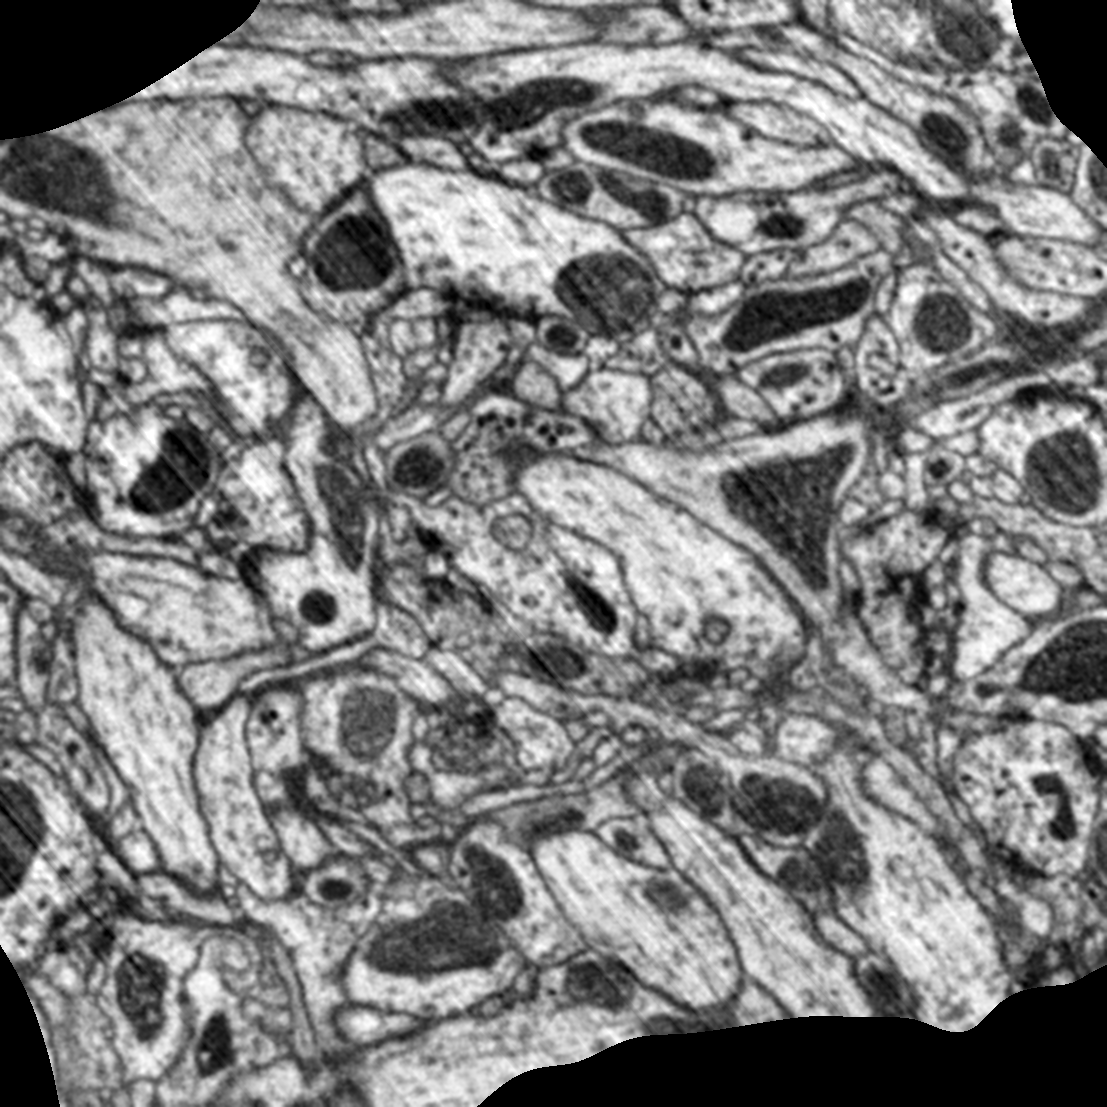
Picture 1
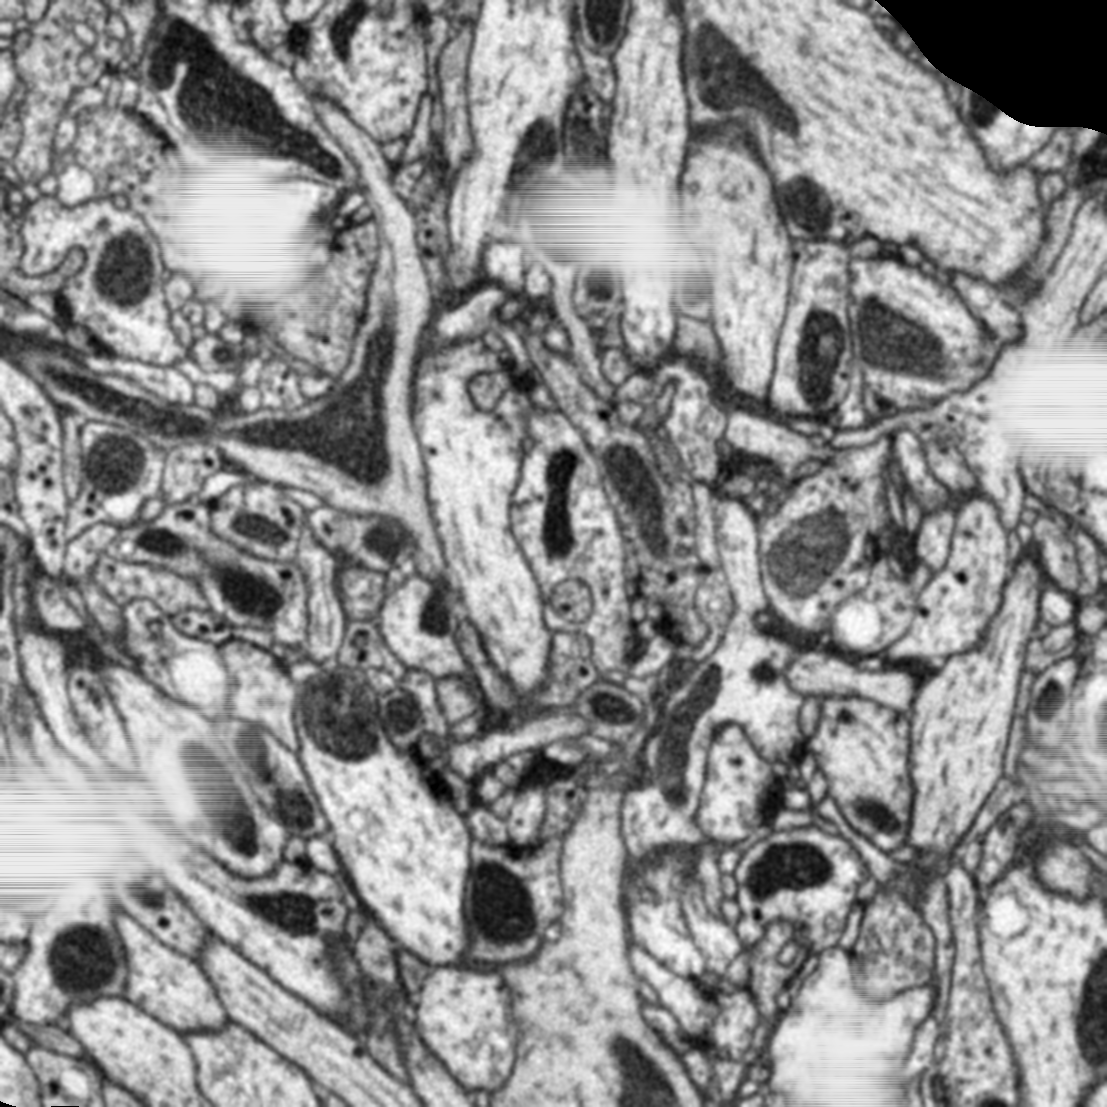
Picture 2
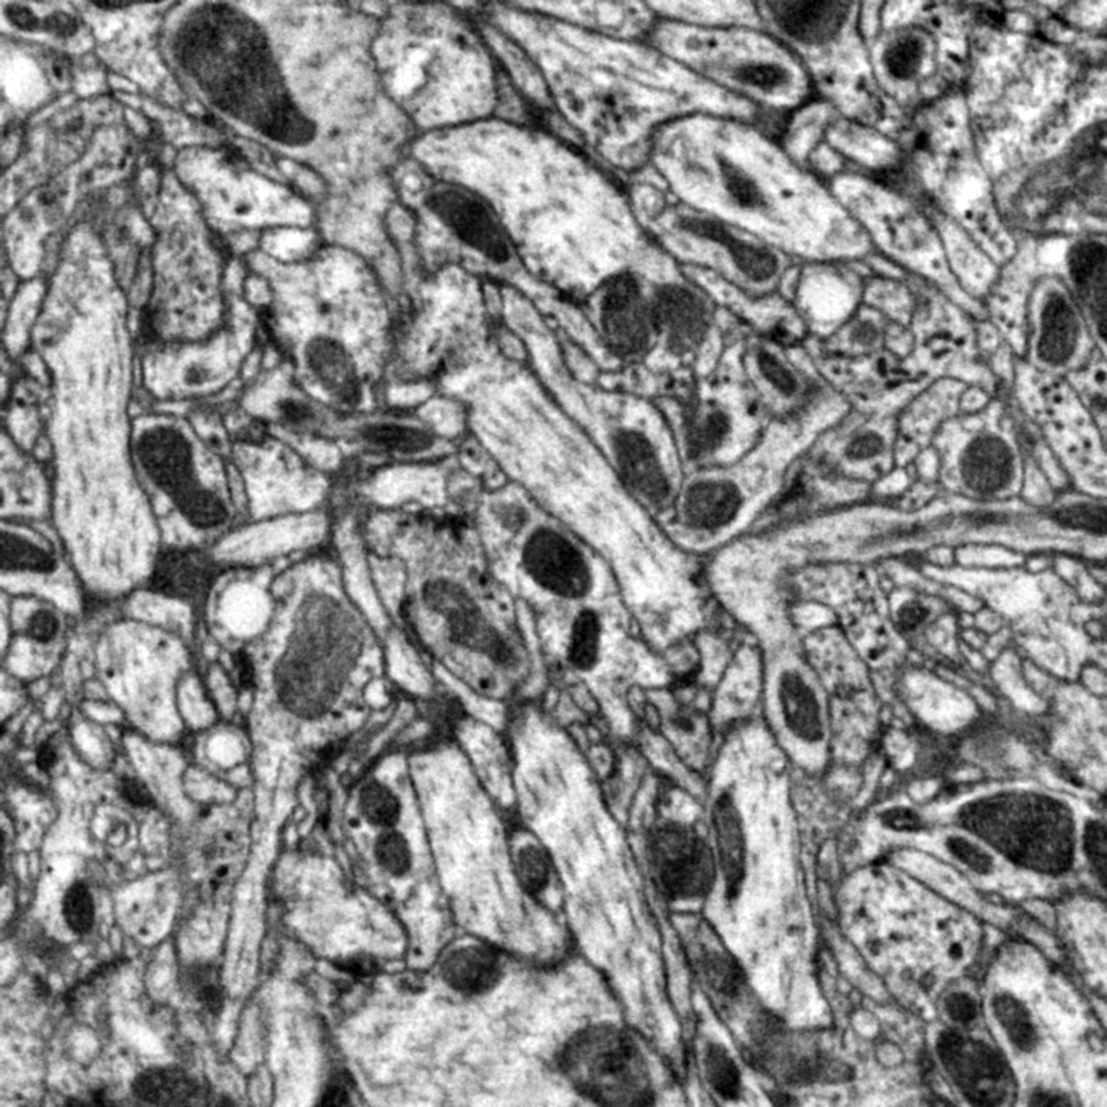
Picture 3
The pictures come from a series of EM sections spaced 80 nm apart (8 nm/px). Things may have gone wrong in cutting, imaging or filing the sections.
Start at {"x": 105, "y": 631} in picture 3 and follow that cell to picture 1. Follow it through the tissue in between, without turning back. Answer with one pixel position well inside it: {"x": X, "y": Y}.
{"x": 223, "y": 770}

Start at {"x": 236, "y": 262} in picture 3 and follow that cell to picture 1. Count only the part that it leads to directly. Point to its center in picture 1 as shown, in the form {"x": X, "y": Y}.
{"x": 147, "y": 473}

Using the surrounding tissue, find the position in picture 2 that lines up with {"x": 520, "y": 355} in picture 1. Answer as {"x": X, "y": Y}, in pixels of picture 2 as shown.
{"x": 445, "y": 723}

